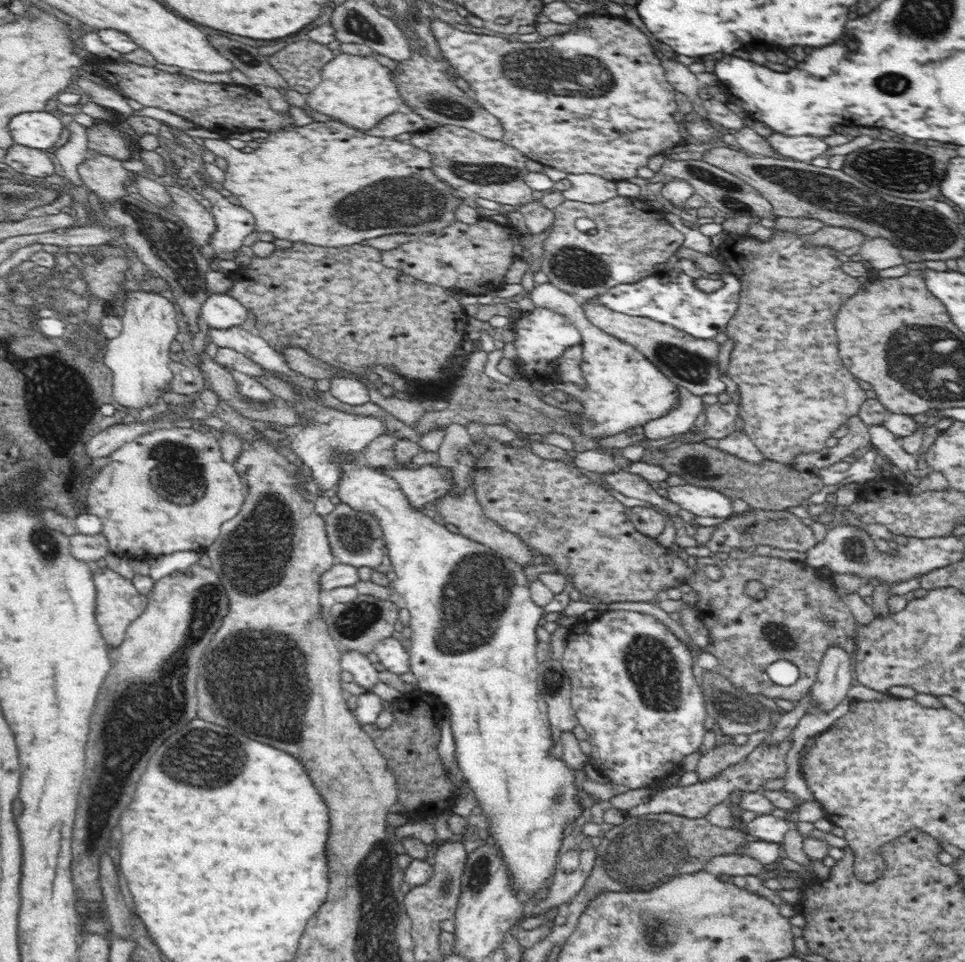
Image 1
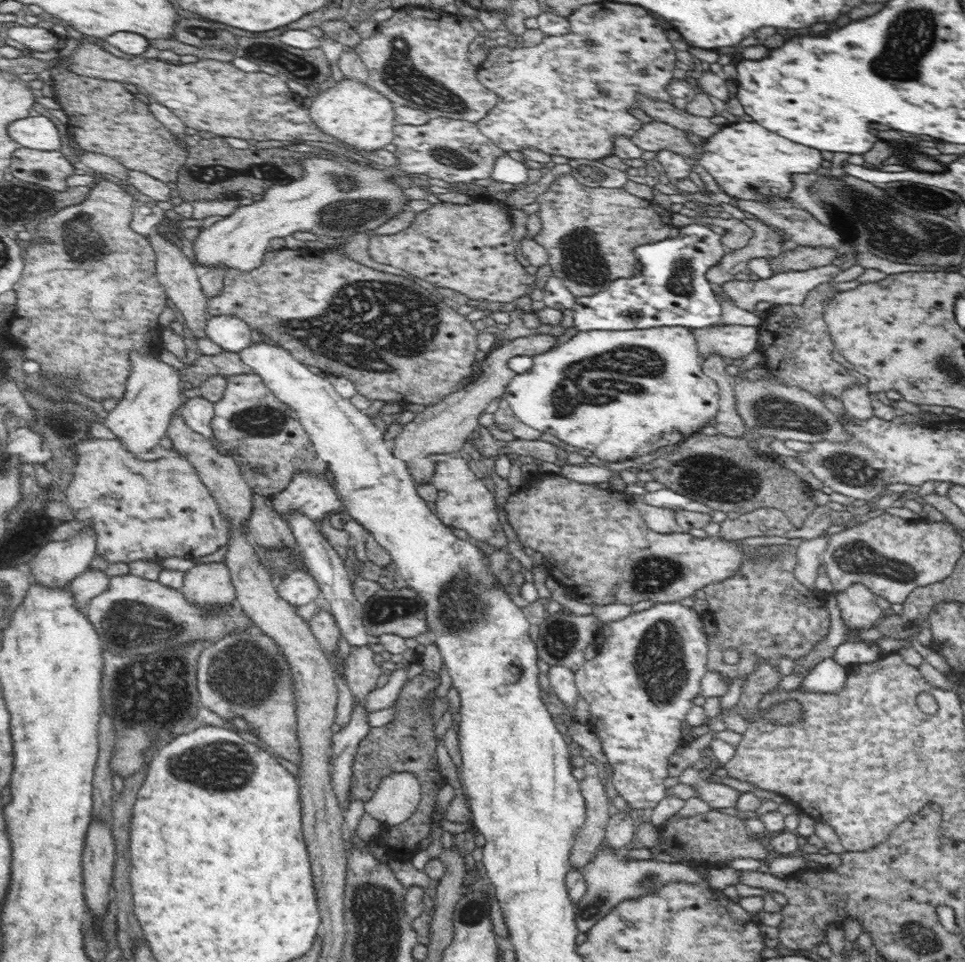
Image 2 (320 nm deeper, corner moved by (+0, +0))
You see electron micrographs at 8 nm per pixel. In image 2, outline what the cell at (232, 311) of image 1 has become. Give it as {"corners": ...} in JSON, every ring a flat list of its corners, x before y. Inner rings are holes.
{"corners":[[226,314,212,316,207,320,206,337,219,344,224,351,239,353,253,342,252,329,237,316]]}

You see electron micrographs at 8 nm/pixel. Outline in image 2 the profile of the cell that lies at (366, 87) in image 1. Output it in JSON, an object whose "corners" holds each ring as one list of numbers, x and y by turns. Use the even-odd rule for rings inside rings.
{"corners":[[343,78,316,96,309,109,310,118,324,134,329,134,356,150,372,152,393,142,394,104,370,84]]}

